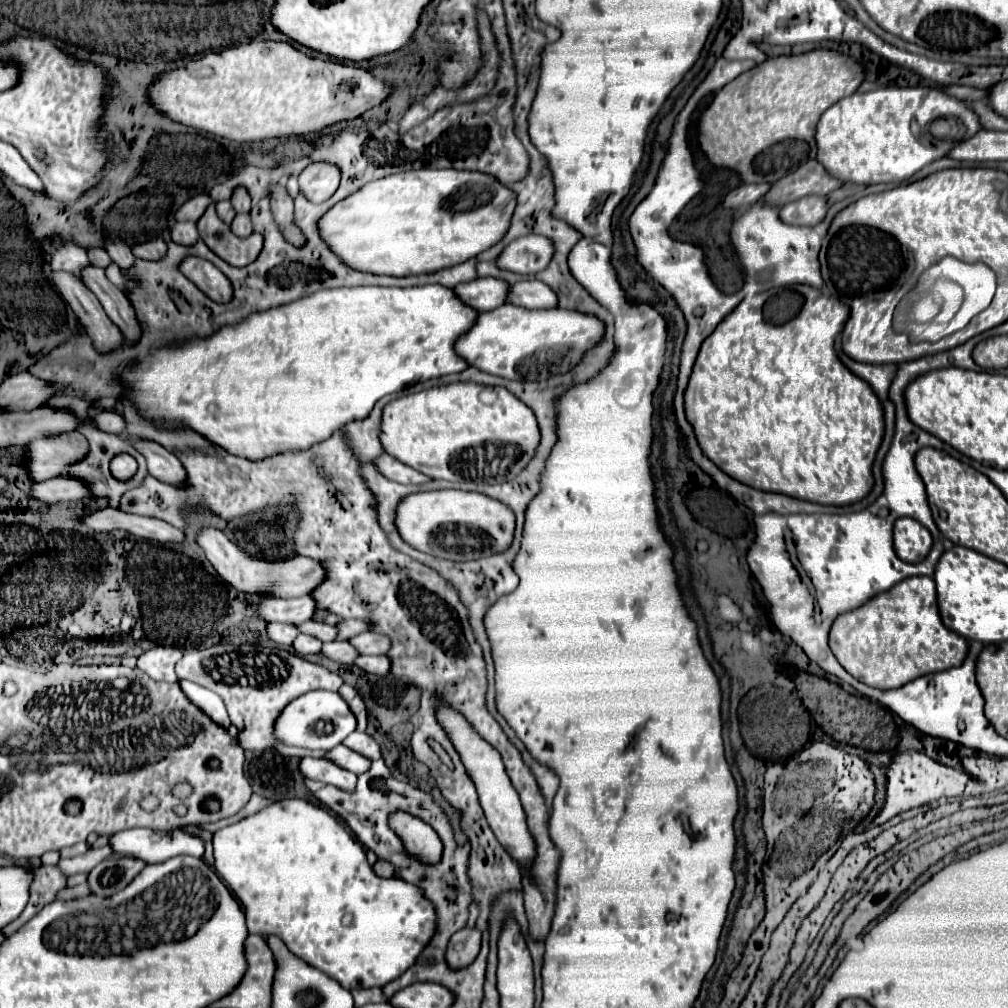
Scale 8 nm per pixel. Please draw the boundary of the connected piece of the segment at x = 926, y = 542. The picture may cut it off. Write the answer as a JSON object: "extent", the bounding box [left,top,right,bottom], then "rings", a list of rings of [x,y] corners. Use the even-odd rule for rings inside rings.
{"extent":[893,517,931,563],"rings":[[[901,517],[893,527],[893,545],[897,535],[897,555],[907,563],[919,563],[931,551],[931,533],[915,519]]]}

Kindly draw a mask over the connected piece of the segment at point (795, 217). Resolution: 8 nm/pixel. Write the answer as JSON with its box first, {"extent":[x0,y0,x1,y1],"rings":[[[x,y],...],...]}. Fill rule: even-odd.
{"extent":[779,195,827,225],"rings":[[[809,195],[781,207],[779,217],[789,225],[817,225],[827,213],[827,199]]]}

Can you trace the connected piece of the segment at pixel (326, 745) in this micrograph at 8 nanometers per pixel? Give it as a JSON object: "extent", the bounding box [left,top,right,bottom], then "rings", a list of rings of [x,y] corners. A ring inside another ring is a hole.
{"extent":[275,691,357,749],"rings":[[[309,691],[281,711],[275,723],[275,739],[289,747],[303,747],[303,749],[331,749],[339,745],[349,733],[353,733],[357,727],[357,721],[347,707],[347,703],[339,697],[339,693],[333,691]]]}

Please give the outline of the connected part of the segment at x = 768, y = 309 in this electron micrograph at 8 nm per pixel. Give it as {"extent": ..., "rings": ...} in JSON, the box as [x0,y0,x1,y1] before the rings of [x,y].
{"extent":[683,285,883,505],"rings":[[[809,285],[801,287],[801,291],[805,291],[805,307],[801,307],[801,315],[797,315],[797,307],[793,303],[795,299],[791,295],[787,295],[787,289],[781,289],[773,297],[769,297],[767,301],[765,301],[765,295],[761,295],[761,293],[757,297],[743,299],[717,325],[717,329],[701,345],[697,361],[693,365],[693,373],[691,373],[689,383],[687,383],[687,389],[683,393],[683,397],[685,397],[685,415],[687,415],[687,419],[689,419],[689,423],[695,431],[695,437],[697,437],[697,443],[699,443],[701,451],[705,451],[705,455],[721,471],[725,471],[727,475],[731,475],[739,483],[745,483],[745,485],[761,489],[761,491],[793,495],[797,499],[805,499],[805,501],[821,503],[821,505],[847,505],[847,503],[855,503],[855,501],[863,499],[873,487],[871,465],[873,465],[875,453],[877,453],[877,449],[881,445],[881,439],[883,439],[883,409],[879,405],[879,399],[871,391],[871,387],[863,379],[853,375],[839,361],[839,357],[835,353],[835,337],[841,331],[843,323],[849,319],[849,307],[845,307],[835,297],[821,295],[817,289],[813,289]]]}

